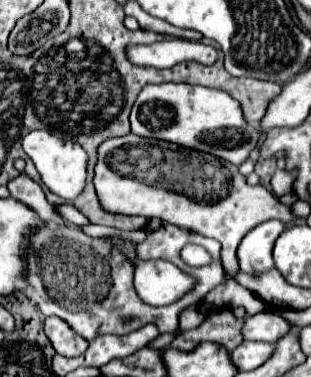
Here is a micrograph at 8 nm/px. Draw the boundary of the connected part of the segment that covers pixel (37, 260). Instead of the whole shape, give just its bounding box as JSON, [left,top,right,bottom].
[27,224,223,340]

